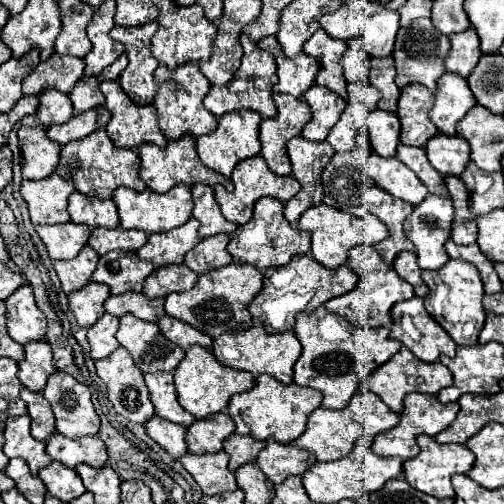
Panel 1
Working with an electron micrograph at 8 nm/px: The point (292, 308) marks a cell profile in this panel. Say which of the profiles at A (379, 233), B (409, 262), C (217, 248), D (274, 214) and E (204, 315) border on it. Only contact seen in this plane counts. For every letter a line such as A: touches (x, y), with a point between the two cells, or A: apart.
A: touches (324, 265)
B: apart
C: apart
D: touches (287, 263)
E: touches (253, 297)

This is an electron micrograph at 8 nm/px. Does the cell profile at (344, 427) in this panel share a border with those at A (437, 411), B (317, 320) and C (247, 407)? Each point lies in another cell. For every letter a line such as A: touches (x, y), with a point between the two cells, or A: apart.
A: touches (388, 429)
B: touches (348, 402)
C: touches (306, 422)

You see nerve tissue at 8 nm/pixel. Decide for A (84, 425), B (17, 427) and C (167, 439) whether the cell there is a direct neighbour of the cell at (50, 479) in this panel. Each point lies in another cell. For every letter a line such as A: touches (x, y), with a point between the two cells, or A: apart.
A: apart
B: touches (43, 467)
C: apart

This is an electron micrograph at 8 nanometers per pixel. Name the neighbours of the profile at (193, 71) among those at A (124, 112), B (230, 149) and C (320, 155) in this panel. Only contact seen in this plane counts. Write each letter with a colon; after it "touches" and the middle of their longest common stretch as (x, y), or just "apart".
A: touches (158, 122)
B: touches (210, 133)
C: apart

